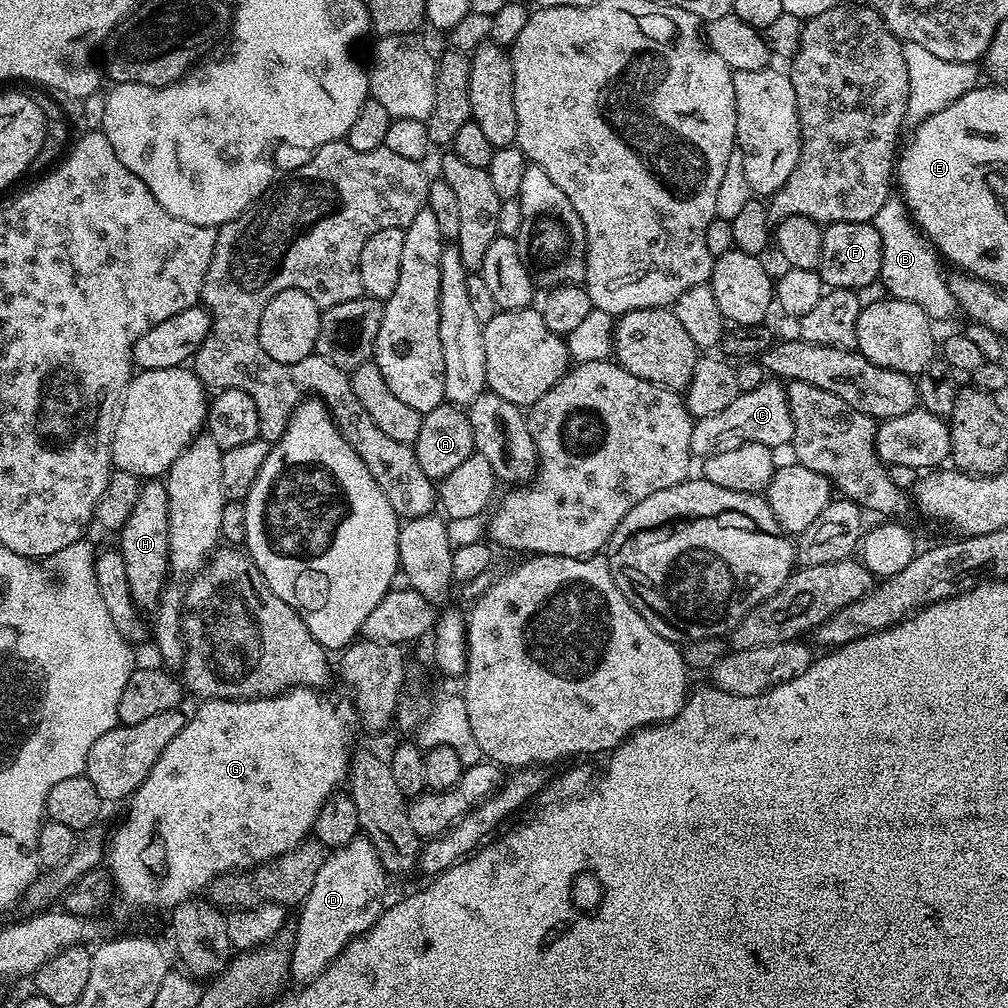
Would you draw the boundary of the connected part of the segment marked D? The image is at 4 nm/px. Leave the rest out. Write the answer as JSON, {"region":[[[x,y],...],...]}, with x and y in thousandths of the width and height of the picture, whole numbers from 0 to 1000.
{"region":[[[354,827],[342,838],[330,840],[322,848],[319,863],[315,863],[315,867],[312,871],[312,879],[308,879],[308,887],[302,892],[302,896],[297,898],[298,910],[295,911],[294,917],[292,916],[294,930],[290,939],[290,958],[288,961],[291,973],[293,971],[298,972],[294,974],[314,972],[346,935],[354,933],[356,929],[366,925],[383,900],[381,884],[384,883],[385,876],[387,876],[386,870],[382,866],[371,839],[360,827]]]}

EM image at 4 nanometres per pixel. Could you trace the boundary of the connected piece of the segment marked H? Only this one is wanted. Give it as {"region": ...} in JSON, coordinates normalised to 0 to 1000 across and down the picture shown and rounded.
{"region":[[[151,474],[140,479],[137,498],[133,498],[133,506],[129,514],[125,514],[125,522],[119,525],[117,535],[117,547],[121,550],[121,558],[125,558],[125,577],[129,581],[129,593],[136,604],[154,604],[169,575],[169,498],[167,485],[158,475]]]}

